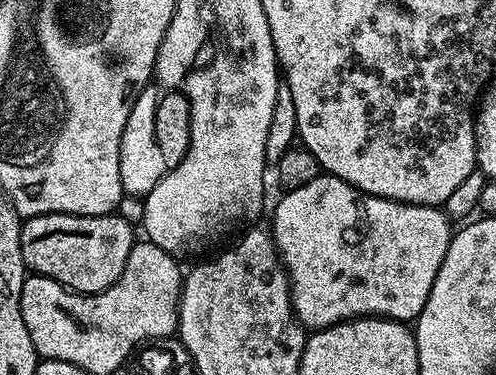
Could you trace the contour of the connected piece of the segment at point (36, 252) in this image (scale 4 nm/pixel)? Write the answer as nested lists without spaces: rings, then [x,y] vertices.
[[[52,212],[46,216],[30,216],[21,226],[21,253],[26,269],[38,276],[59,282],[70,292],[102,292],[114,284],[127,266],[127,254],[135,243],[134,225],[123,217],[72,216]]]

